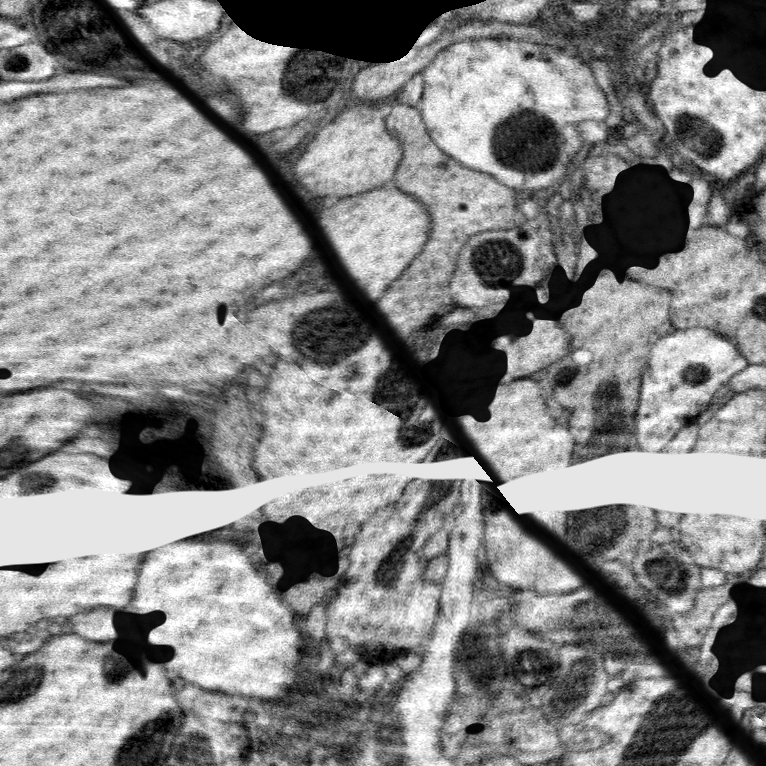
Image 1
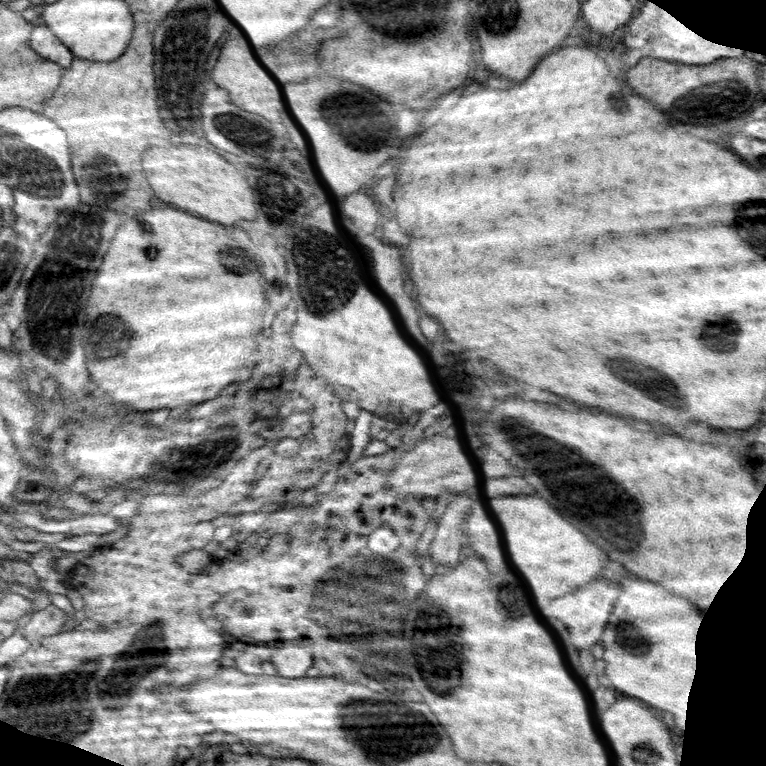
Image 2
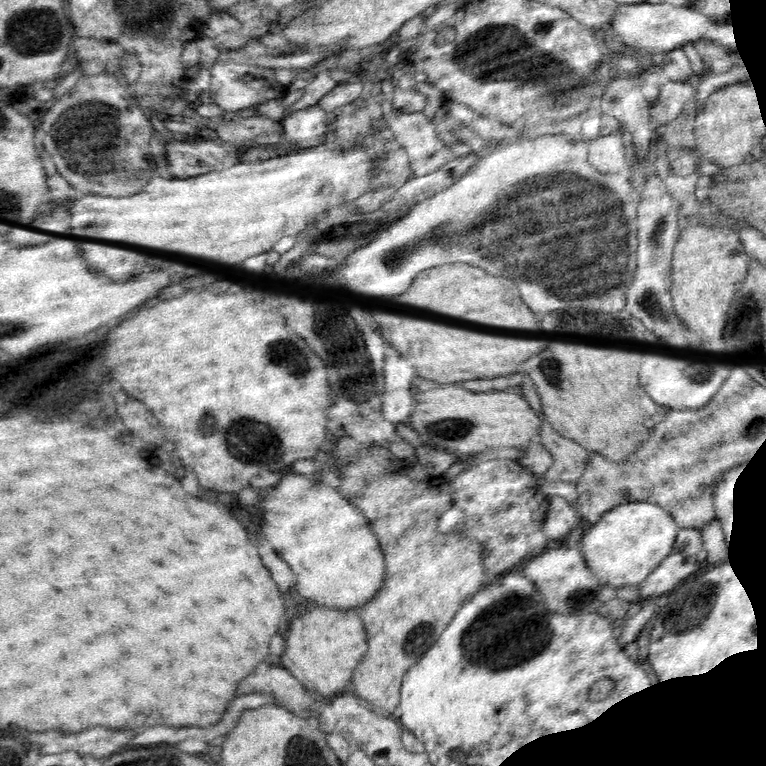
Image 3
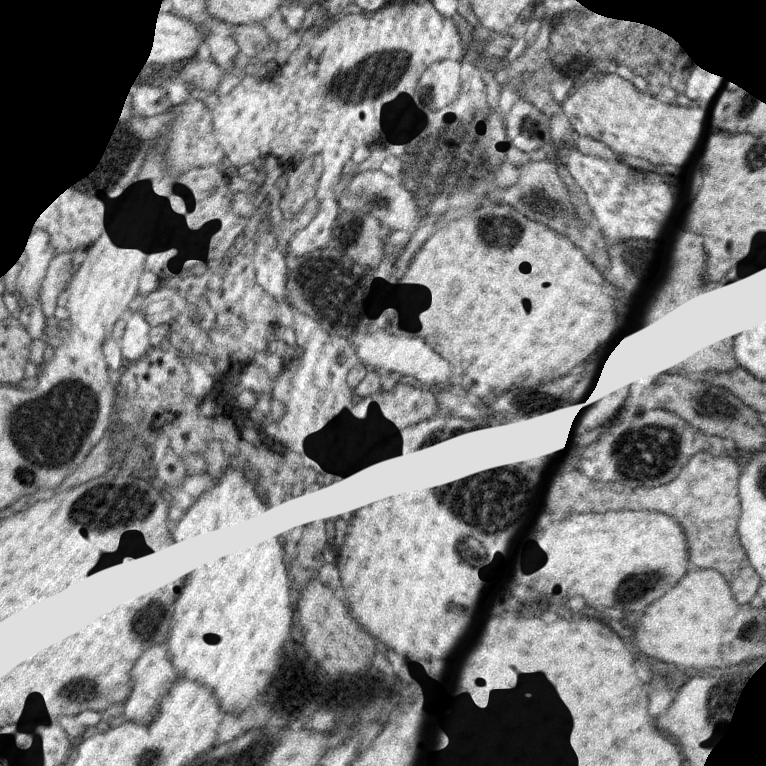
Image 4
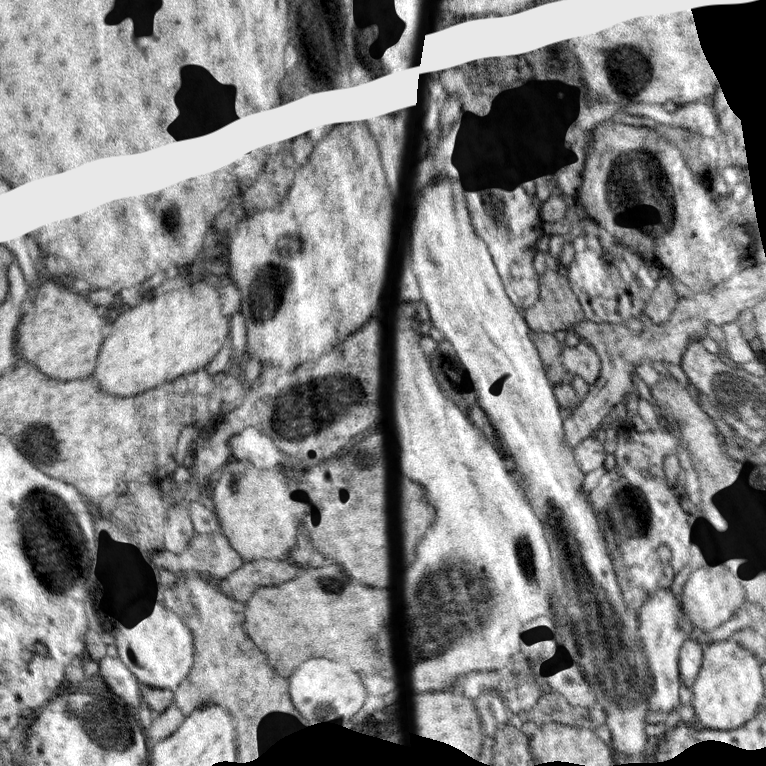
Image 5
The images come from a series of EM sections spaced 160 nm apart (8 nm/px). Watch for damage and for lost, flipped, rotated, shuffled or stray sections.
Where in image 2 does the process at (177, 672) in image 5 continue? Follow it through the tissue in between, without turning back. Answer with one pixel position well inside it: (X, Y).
(97, 28)

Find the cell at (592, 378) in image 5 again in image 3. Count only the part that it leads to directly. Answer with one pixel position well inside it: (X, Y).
(307, 128)

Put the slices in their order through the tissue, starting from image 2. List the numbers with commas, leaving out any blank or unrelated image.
2, 4, 1, 3, 5

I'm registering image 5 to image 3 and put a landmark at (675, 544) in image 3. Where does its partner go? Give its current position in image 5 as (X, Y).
(160, 701)

